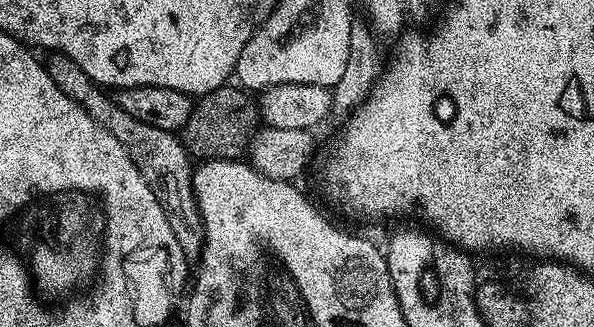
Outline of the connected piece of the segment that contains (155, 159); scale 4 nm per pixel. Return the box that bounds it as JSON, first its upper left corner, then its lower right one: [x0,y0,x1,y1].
[46,53,202,258]

